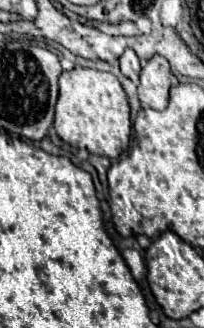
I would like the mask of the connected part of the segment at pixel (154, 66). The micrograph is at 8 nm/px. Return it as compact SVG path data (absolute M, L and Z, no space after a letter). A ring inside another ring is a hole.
M154 56L144 62L138 86L138 98L142 106L164 110L168 106L168 90L172 86L170 64L162 56Z

